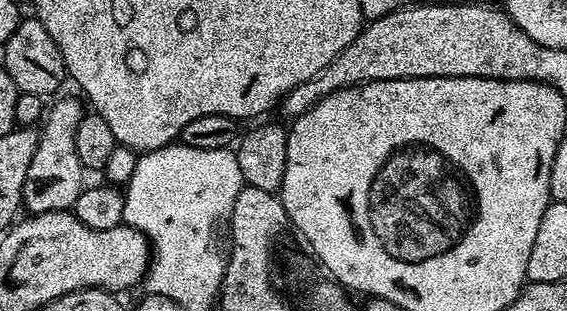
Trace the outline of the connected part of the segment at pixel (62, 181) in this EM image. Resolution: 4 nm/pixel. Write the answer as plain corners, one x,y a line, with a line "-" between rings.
62,97
55,99
60,101
50,102
42,118
37,151
33,151
33,159
29,163
27,178
23,184
22,208
27,209
26,212
31,215
70,210
77,195
85,188
85,170
77,159
77,123
81,123
85,109
79,106
77,98

